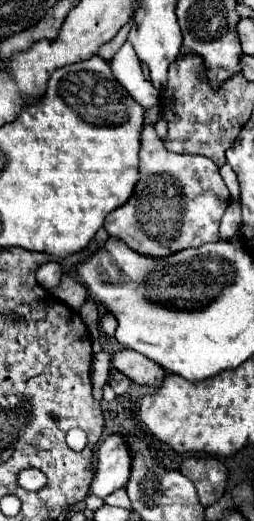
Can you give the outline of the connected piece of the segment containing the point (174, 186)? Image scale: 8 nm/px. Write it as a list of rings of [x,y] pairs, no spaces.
[[[145,124],[140,147],[140,179],[132,197],[106,217],[104,227],[134,251],[164,257],[180,249],[218,241],[220,219],[228,203],[228,187],[210,159],[166,151],[154,125]]]

